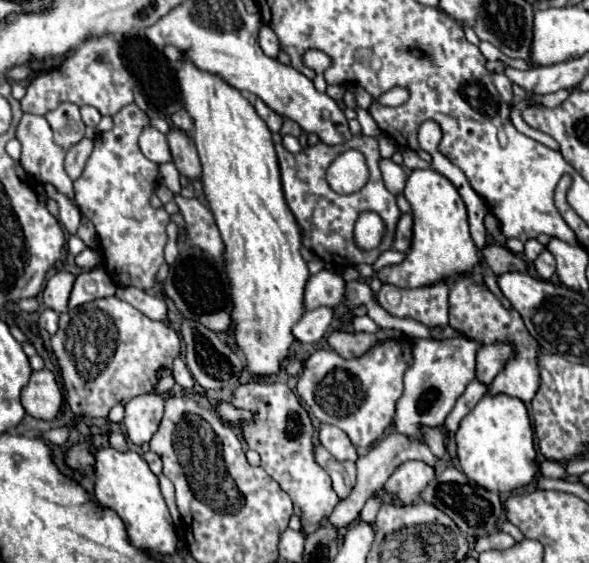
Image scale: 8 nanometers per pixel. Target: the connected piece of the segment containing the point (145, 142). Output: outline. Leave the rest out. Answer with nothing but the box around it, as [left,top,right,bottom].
[139,125,173,165]

